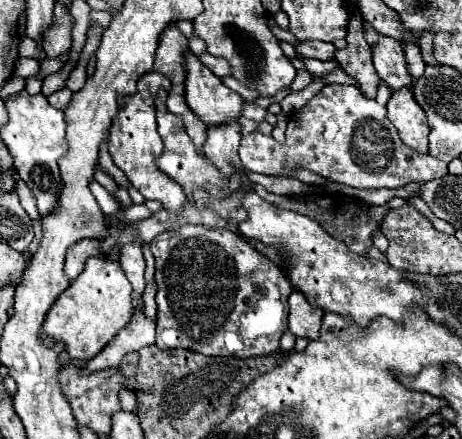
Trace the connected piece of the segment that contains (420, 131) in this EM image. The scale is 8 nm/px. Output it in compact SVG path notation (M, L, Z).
M404 88L394 92L386 108L388 108L388 120L396 126L402 142L420 154L426 152L428 150L426 114L416 104L412 90Z

